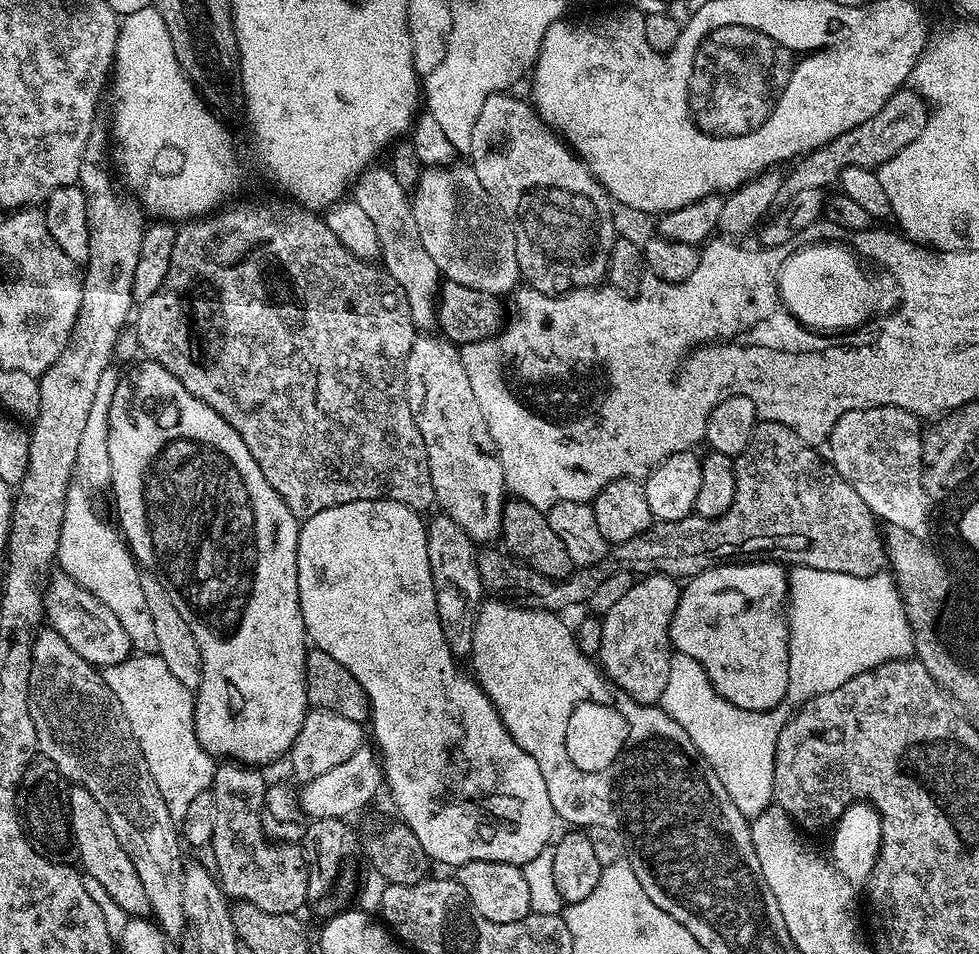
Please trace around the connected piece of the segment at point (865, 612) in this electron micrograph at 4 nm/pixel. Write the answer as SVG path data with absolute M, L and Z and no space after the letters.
M796 566L793 567L793 569L793 572L789 571L786 576L788 689L784 695L784 703L779 704L776 708L771 708L768 712L751 712L750 710L744 710L738 706L734 706L724 696L720 696L716 685L712 683L712 679L708 677L703 666L694 658L690 658L681 652L676 652L675 655L673 655L672 661L670 662L670 679L666 681L666 690L662 690L662 698L659 703L659 707L663 708L666 714L670 714L670 718L674 718L674 722L678 722L678 726L682 726L682 730L686 730L686 734L690 734L690 742L694 742L694 746L706 758L706 762L714 770L714 774L718 774L718 782L722 782L722 786L726 786L726 794L730 794L734 806L738 806L740 813L749 818L760 816L773 803L772 783L774 782L774 766L776 765L776 743L780 738L780 732L783 731L784 725L792 719L794 710L799 709L800 705L805 704L808 700L812 700L818 694L826 694L830 690L838 690L838 686L842 686L842 682L850 682L850 678L854 678L858 674L871 672L879 669L881 666L891 665L895 661L911 657L914 652L912 647L912 625L909 624L908 615L904 612L904 602L900 594L900 589L896 587L895 579L893 579L891 575L874 574L859 577L851 576L850 574L823 572L822 570L814 570L813 568L805 568L803 566Z

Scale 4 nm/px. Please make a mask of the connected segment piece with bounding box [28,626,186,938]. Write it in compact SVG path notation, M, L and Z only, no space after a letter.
M51 626L41 627L32 642L28 705L43 759L54 762L65 781L90 790L90 794L98 798L98 806L106 810L106 818L110 818L110 826L114 834L118 834L118 842L122 842L126 854L130 854L130 862L134 862L134 870L138 870L138 878L142 878L142 890L146 890L151 915L156 915L155 923L165 937L179 938L186 925L182 906L186 860L180 857L182 840L178 835L177 821L173 820L170 810L166 810L162 790L158 790L158 782L154 782L154 774L150 774L150 766L146 766L146 758L134 738L134 730L130 730L130 722L126 722L122 702L118 702L114 690L110 690L101 669L86 662L86 658L78 658L78 654L66 646L66 638L59 636Z

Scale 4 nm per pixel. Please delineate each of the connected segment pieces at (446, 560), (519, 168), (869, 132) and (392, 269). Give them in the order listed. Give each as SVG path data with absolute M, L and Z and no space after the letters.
M436 514L433 520L427 521L426 527L426 558L430 558L430 578L434 578L434 598L442 634L446 634L446 646L450 646L453 656L467 657L472 651L476 615L486 596L480 585L478 548L448 516Z
M497 94L486 98L482 102L482 110L478 110L478 118L474 122L472 129L474 130L474 138L472 139L472 151L470 153L470 166L478 174L478 182L482 182L482 186L486 190L488 199L492 201L497 209L506 213L506 219L511 224L514 234L516 235L516 257L518 258L518 266L523 283L527 287L538 290L539 292L547 292L549 294L563 294L571 292L580 286L596 286L607 277L608 274L608 255L614 246L614 242L618 238L616 232L616 224L612 221L613 201L607 192L593 176L587 164L577 153L573 152L552 130L546 127L543 120L534 114L533 107L514 97L508 96L512 94Z
M908 86L901 88L886 102L886 106L882 106L878 114L874 114L874 118L862 122L862 126L854 126L854 130L807 153L795 165L797 168L789 176L785 175L781 179L780 189L776 191L776 204L780 206L787 204L790 198L794 198L794 194L798 194L798 190L827 189L828 184L835 185L840 175L848 168L879 170L882 165L890 163L899 152L906 150L906 146L910 146L910 142L914 142L922 134L929 111L919 92Z
M387 167L376 168L364 173L354 186L354 199L358 206L374 222L374 230L378 230L380 256L383 271L402 286L406 294L406 302L410 302L410 314L417 329L432 330L437 327L436 309L438 293L442 277L438 266L434 266L434 258L426 254L426 246L422 246L422 238L418 234L418 226L414 222L412 202L409 193L398 186L394 174Z

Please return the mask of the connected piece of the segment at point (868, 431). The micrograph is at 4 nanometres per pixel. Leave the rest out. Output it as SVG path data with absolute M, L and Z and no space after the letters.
M887 404L881 408L863 408L862 410L850 410L838 418L834 430L826 441L827 455L830 462L858 490L858 498L870 506L870 510L875 514L877 521L885 525L893 524L892 528L907 532L909 534L924 534L928 528L928 506L930 499L924 489L921 480L921 441L922 424L912 413L905 408L893 408Z

